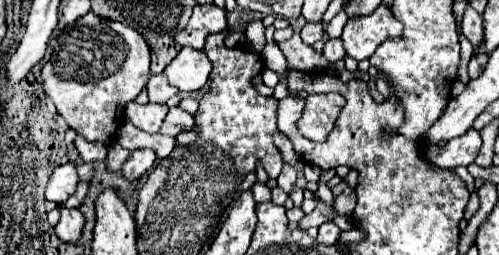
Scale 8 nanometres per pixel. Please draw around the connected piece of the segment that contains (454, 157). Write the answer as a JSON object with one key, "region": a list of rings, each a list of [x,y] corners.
{"region":[[[469,129],[465,135],[447,141],[443,147],[427,147],[425,155],[431,163],[439,167],[457,167],[469,165],[475,161],[481,149],[481,137],[475,129]]]}

